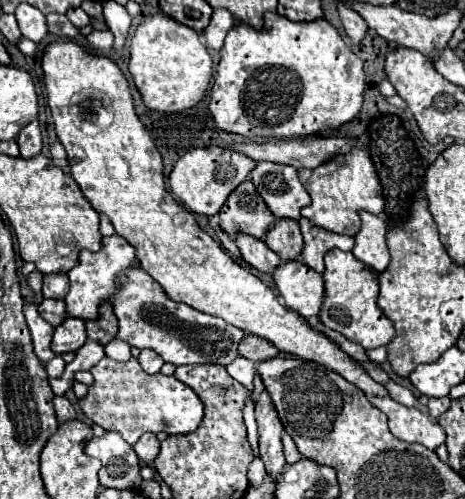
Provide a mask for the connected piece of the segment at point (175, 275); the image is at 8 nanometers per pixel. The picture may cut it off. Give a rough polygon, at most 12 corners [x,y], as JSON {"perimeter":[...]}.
{"perimeter":[[40,65],[70,175],[170,299],[362,389],[400,441],[436,419],[380,383],[166,193],[124,73]]}

